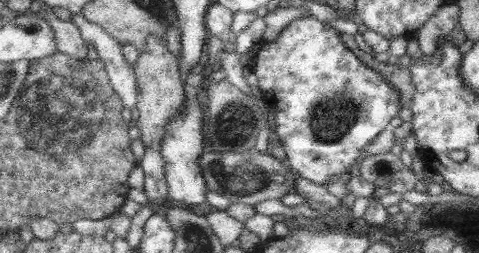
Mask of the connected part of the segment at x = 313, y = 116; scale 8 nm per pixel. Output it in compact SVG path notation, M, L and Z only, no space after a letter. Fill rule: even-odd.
M300 17L285 27L275 40L263 40L255 49L253 58L262 99L274 112L278 140L283 145L292 171L314 183L325 185L330 193L344 199L351 193L349 181L353 178L350 173L352 165L400 113L398 91L384 75L365 65L340 42L340 33L332 29L329 23L314 17ZM332 175L338 179L326 184Z

